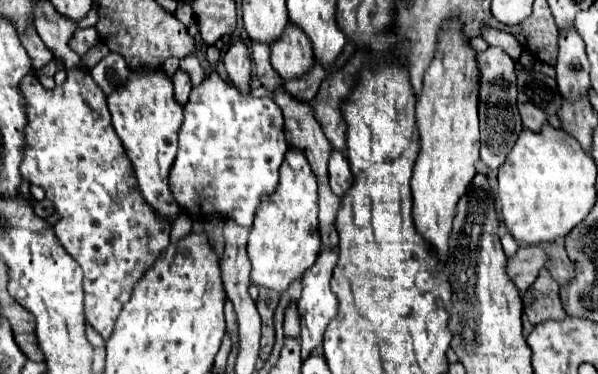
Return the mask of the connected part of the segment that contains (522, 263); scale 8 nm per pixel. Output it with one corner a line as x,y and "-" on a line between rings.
536,246
518,248
518,252
506,260
506,272
514,282
514,286
524,294
524,290
536,280
544,262
546,262
546,256
542,248
536,248

